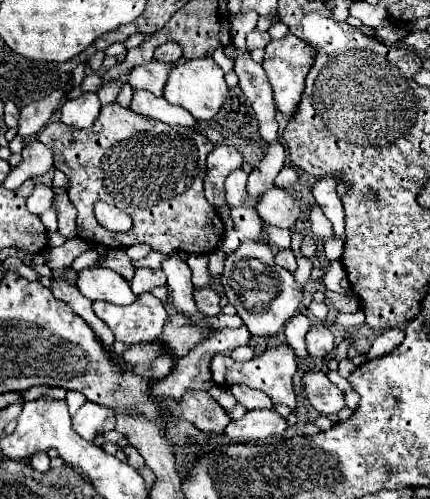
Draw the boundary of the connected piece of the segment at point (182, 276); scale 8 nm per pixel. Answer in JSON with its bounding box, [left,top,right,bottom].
[162,254,240,328]

